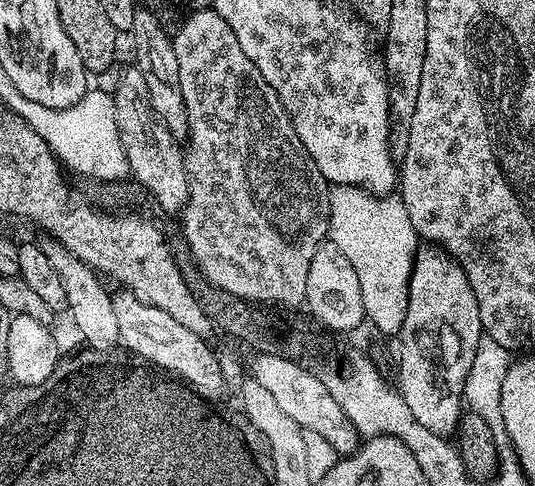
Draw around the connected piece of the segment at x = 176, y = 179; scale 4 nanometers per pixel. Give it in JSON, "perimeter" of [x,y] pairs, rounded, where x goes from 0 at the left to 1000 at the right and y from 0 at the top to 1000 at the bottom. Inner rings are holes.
{"perimeter":[[[239,134],[215,175],[211,253],[222,272],[243,362],[252,362],[262,385],[277,389],[290,403],[292,418],[312,430],[320,422],[320,397],[342,401],[350,395],[350,354],[342,342],[338,298],[290,239],[279,212],[279,179],[271,179],[271,154],[264,154],[258,134]]]}

